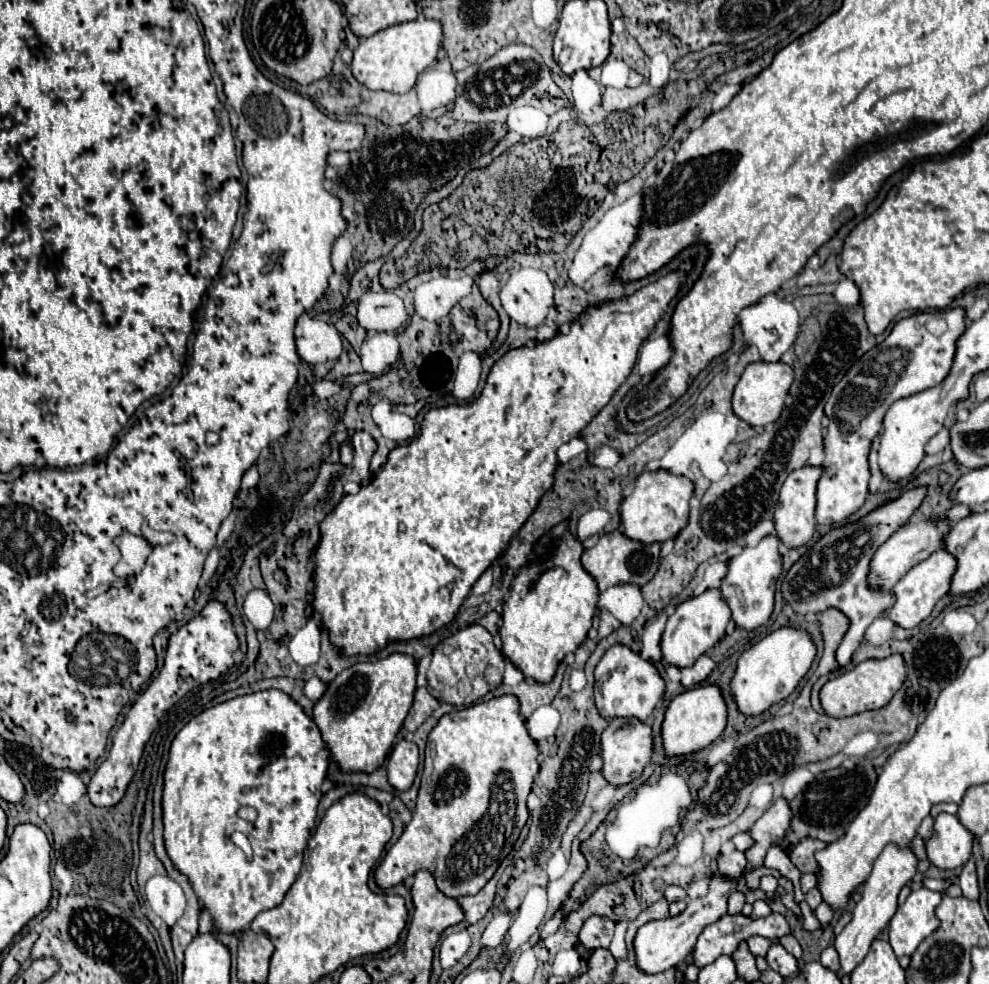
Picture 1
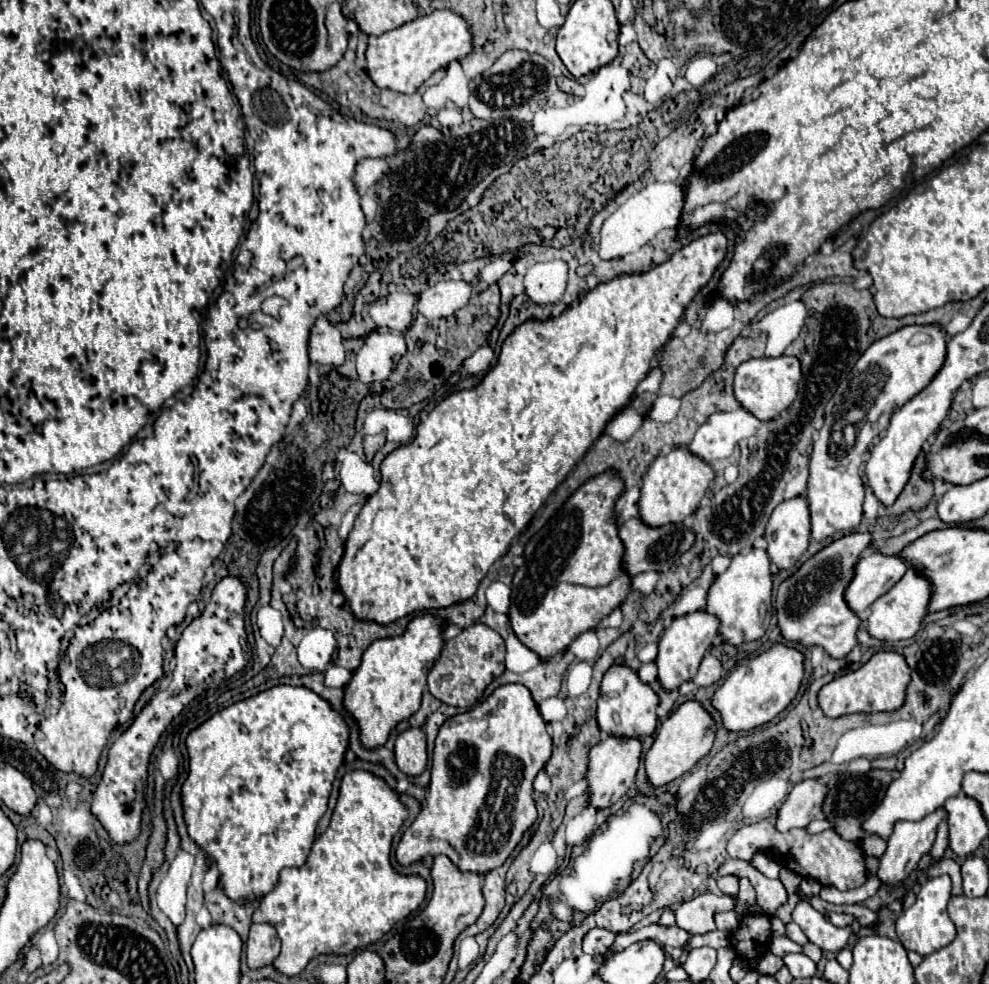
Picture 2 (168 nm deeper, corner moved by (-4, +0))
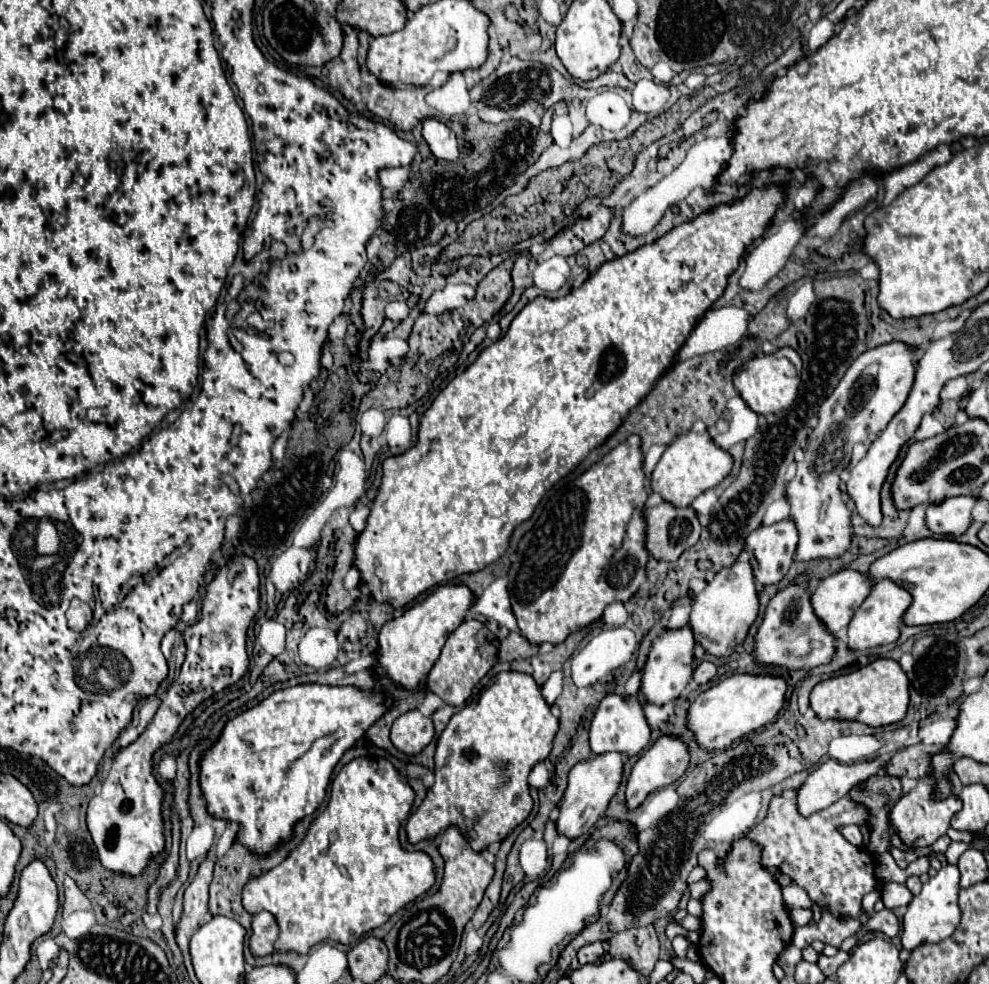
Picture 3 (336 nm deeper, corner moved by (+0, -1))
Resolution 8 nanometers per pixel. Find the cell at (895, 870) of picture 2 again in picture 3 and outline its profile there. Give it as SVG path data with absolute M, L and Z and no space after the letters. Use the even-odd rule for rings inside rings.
M919 779L917 787L913 787L909 793L905 793L889 813L891 833L895 833L913 851L929 847L941 835L945 835L947 829L949 829L951 817L961 809L961 801L955 795L949 795L947 799L941 799L941 801L933 801L931 799L931 789L933 789L931 779Z

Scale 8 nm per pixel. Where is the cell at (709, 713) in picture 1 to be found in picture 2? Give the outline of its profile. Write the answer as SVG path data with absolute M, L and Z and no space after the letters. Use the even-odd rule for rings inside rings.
M689 700L681 704L659 728L653 746L645 754L645 774L647 782L653 788L665 786L671 780L679 778L687 770L691 770L703 756L709 754L715 740L715 722L713 718L703 710L703 706L695 700Z

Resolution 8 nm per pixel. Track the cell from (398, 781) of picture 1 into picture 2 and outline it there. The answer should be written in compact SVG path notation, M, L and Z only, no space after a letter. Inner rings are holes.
M409 728L395 740L395 762L401 772L419 776L427 766L427 736L423 728Z

